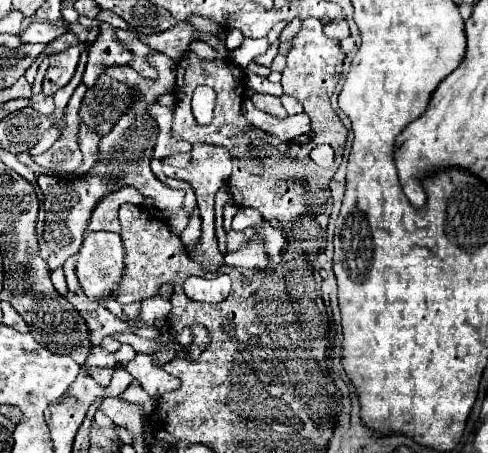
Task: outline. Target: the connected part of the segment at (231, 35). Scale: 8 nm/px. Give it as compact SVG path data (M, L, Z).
M236 28L226 30L226 48L228 48L230 52L236 50L238 46L242 46L242 42L244 42L244 34L242 34L240 30L236 30Z

